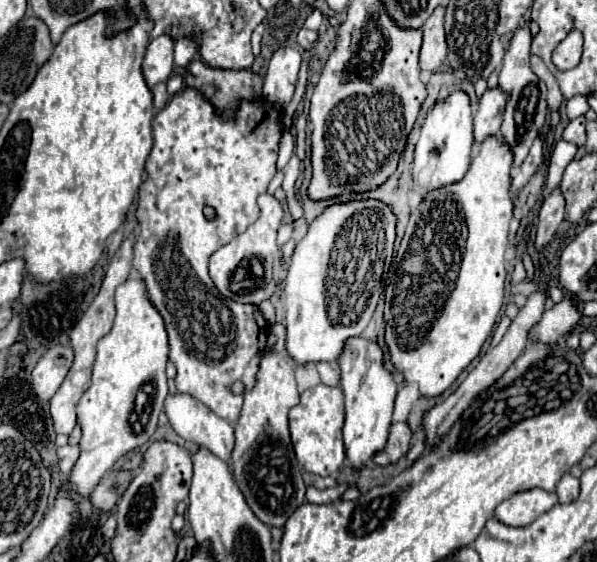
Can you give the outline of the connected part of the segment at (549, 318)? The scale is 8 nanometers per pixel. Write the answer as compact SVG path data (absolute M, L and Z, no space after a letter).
M564 297L562 303L554 305L552 309L544 311L542 321L532 327L530 341L542 341L542 343L556 343L558 337L568 335L580 321L580 311L574 307L572 297Z

